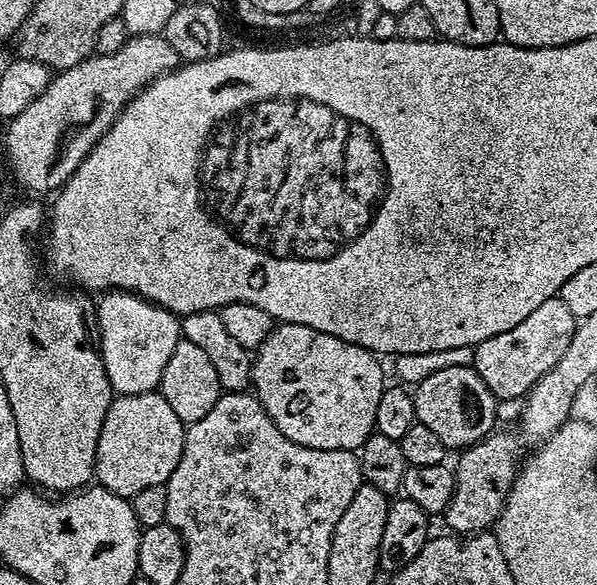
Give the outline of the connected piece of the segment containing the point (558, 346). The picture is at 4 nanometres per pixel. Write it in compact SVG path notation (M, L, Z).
M560 298L543 302L543 306L531 310L519 326L511 326L511 330L503 330L503 334L495 334L476 345L471 367L477 371L479 378L483 378L483 382L487 382L487 390L491 390L498 401L524 397L536 386L539 378L543 378L543 374L547 374L547 370L551 370L563 354L567 354L567 346L571 346L578 323L578 317L563 306Z

